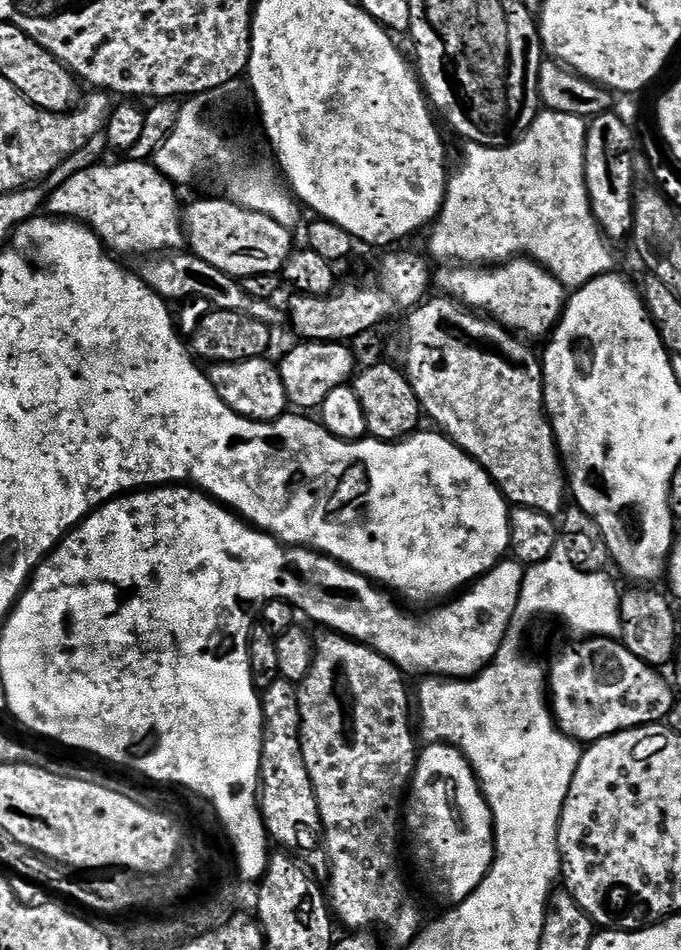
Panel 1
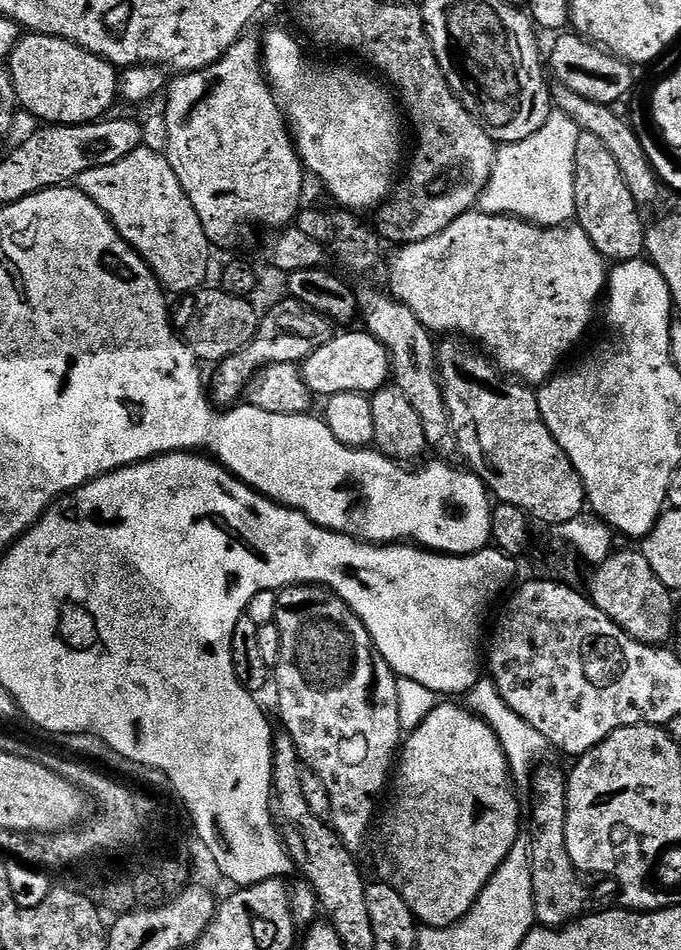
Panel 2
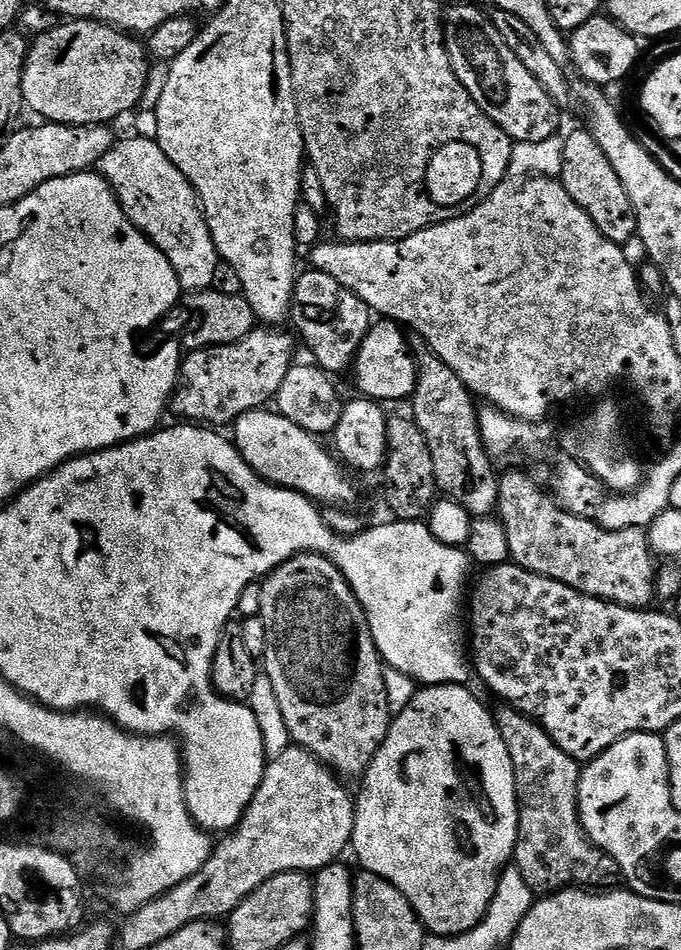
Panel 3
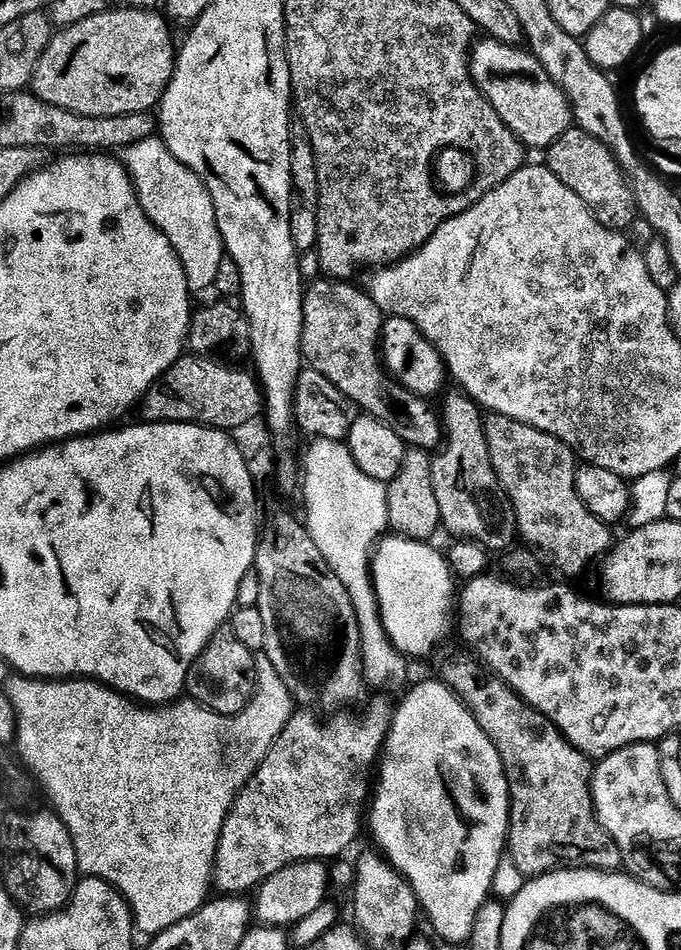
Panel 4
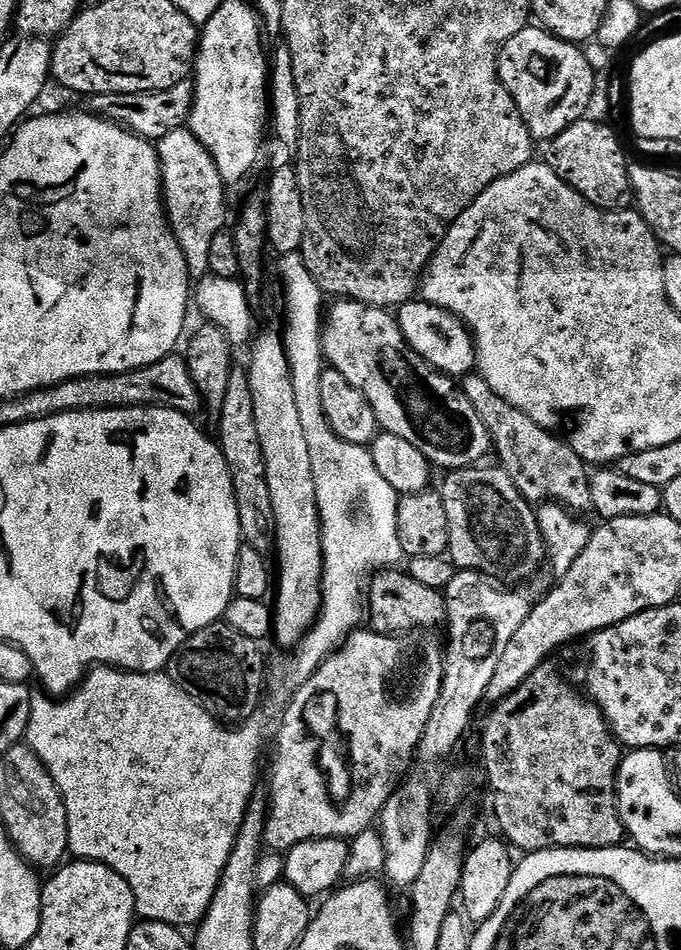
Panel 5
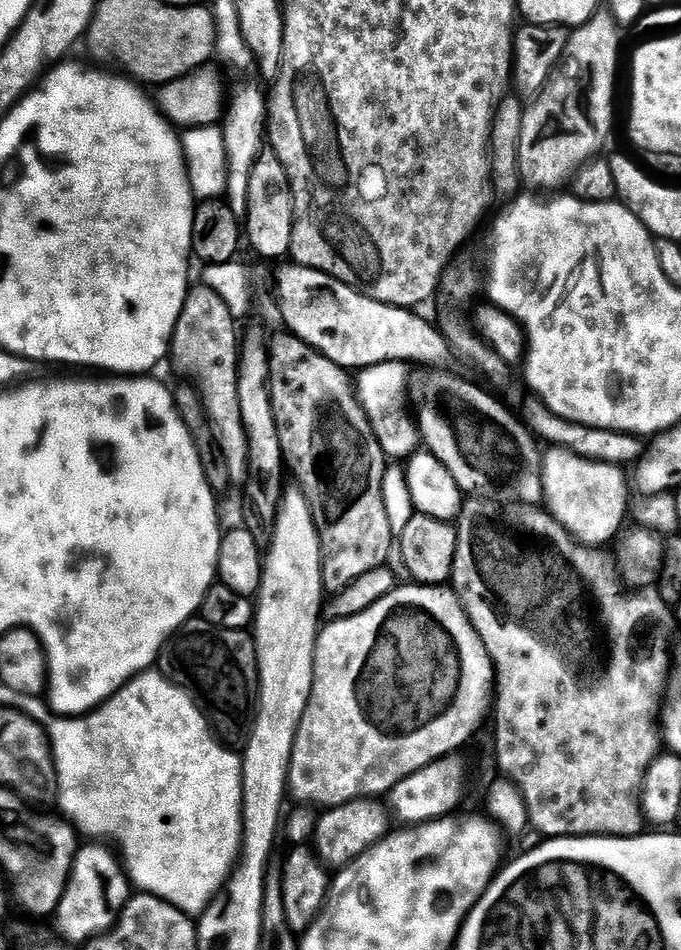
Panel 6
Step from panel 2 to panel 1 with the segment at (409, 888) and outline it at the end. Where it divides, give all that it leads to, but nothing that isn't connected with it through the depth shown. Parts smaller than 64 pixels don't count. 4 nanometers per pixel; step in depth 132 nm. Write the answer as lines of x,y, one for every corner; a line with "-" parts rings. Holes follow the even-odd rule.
428,744
427,747
417,755
416,773
412,776
412,783
406,793
406,811
403,813
402,820
406,825
406,832
412,835
412,856
416,859
416,868
420,871
420,876
424,879
424,884
437,896
440,900
445,900
448,906
461,904
466,898
470,898
470,894
474,894
474,890
478,890
478,886
482,882
482,878
486,878
486,874
490,870
490,866
496,857
496,827
492,821
492,811
488,805
488,800
484,796
484,792
480,789
480,779
476,777
476,772
472,769
467,757
455,748
452,744

